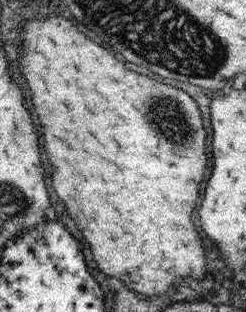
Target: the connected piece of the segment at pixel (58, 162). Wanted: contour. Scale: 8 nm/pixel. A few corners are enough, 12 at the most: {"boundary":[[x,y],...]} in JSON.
{"boundary":[[60,16],[22,32],[54,190],[100,272],[204,280],[204,130]]}

